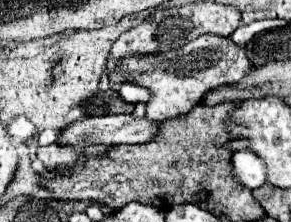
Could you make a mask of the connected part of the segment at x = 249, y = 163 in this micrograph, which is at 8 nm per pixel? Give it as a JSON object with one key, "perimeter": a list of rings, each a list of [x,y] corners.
{"perimeter":[[[239,150],[231,158],[233,176],[249,190],[259,188],[265,182],[265,162],[251,150]]]}

